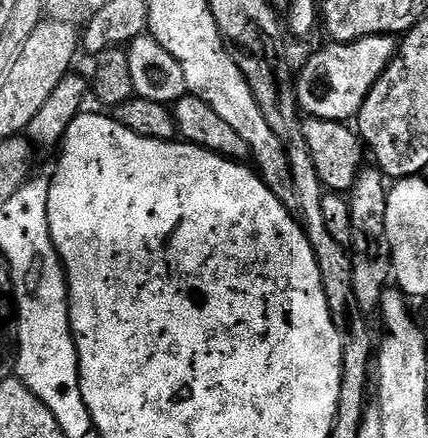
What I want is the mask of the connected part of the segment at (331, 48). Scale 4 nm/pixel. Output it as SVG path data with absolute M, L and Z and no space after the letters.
M393 35L365 36L354 40L351 44L327 43L327 48L322 48L302 68L302 73L296 76L296 91L298 94L298 107L307 117L316 120L337 120L350 122L357 117L358 111L364 106L372 86L382 77L382 72L394 59L396 40Z

